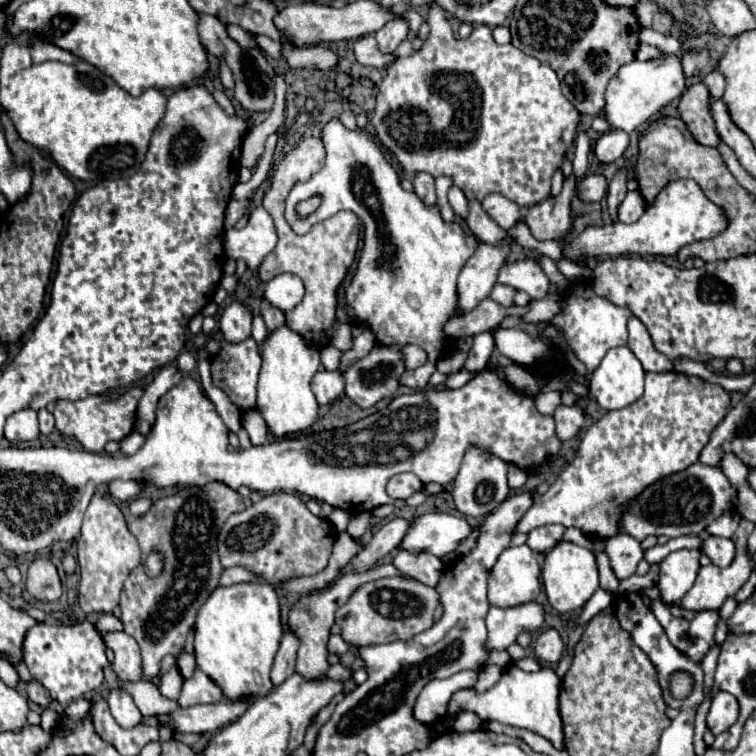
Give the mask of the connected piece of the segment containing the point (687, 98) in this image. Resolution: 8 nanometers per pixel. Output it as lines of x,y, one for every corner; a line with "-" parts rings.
695,83
685,89
677,111
697,143
711,147
717,147
721,143
721,137
717,135
715,121
709,111
709,93
703,83

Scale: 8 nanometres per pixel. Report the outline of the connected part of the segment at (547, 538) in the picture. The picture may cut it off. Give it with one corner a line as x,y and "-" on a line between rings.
543,525
527,535
527,545
537,553
545,553
551,547
555,547
559,541
563,541
563,533
565,527
561,525

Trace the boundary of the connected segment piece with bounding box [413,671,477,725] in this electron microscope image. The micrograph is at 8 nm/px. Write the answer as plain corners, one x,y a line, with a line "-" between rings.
459,671
449,679
433,679
429,681
413,707
413,717
425,725
437,723
447,715
447,703
457,689
473,687
477,683
477,671

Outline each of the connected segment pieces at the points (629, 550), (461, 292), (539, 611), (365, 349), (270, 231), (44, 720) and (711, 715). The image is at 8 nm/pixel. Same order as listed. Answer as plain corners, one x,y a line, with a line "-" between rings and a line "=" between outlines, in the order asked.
619,533
611,539
607,539
605,541
605,553
609,555
613,573
617,575
619,581
629,579
635,573
637,563
643,559
641,543
637,539
633,539
631,535
625,535
625,533
=
507,237
499,245
481,243
473,257
465,263
457,279
457,305
455,315
469,313
475,309
483,299
489,297
501,263
505,263
511,251
511,239
=
525,603
509,609
491,607
487,613
487,651
493,649
507,649
511,643
515,643
517,635
521,631
537,631
543,623
543,607
539,603
=
365,329
359,337
355,337
353,339
353,347
349,351
345,351
343,357
341,357
341,365
339,365
341,373
349,367
349,363
353,363
353,359
365,357
375,347
375,343
377,343
377,339
375,339
375,335
373,335
371,329
=
255,207
251,211
249,223
243,229
229,229
223,237
223,247
227,257
243,259
249,269
257,269
265,255
269,255
277,245
277,233
273,227
273,217
263,209
=
45,709
43,715
41,715
41,727
45,731
53,731
57,727
57,719
59,719
59,713
55,713
51,709
=
717,691
711,699
711,709
707,713
707,727
713,735
727,731
739,717
737,699
725,691

